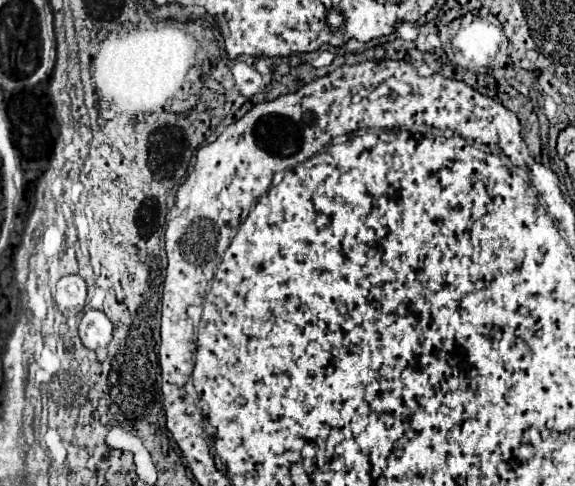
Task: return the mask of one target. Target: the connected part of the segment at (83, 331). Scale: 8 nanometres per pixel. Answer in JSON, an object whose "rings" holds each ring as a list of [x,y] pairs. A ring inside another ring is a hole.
{"rings":[[[88,309],[80,321],[80,339],[88,349],[106,347],[112,341],[112,321],[104,311]]]}

